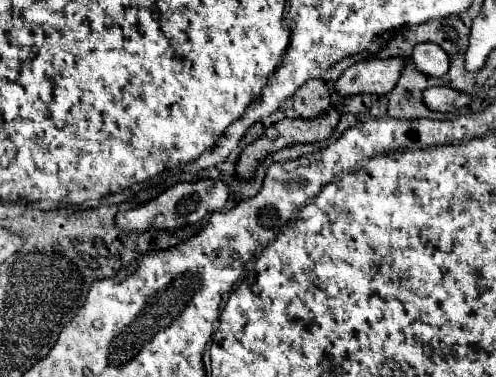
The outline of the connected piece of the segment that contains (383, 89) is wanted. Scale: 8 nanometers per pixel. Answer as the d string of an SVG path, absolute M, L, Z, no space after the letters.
M403 58L363 60L347 68L335 82L339 96L355 94L389 94L401 74Z

